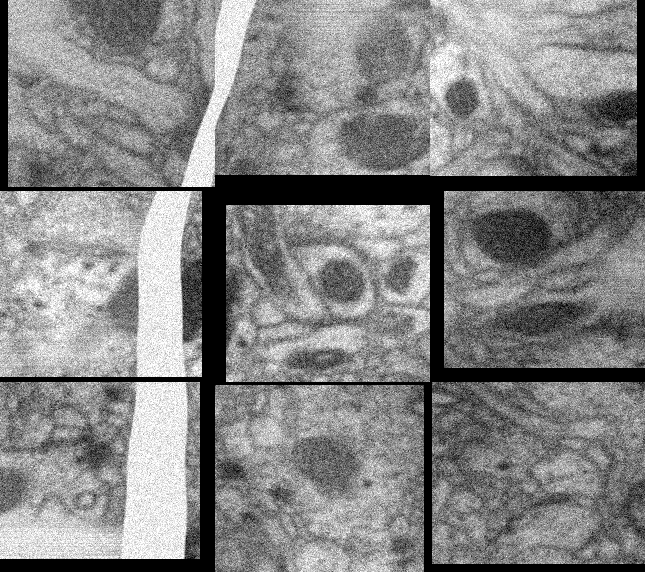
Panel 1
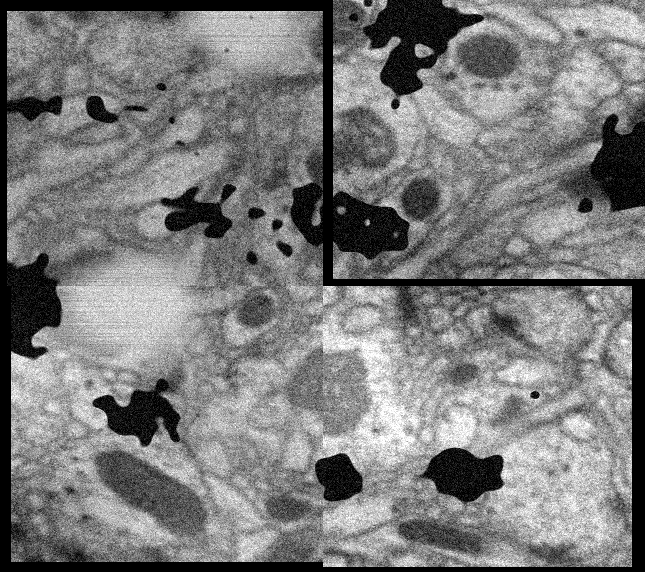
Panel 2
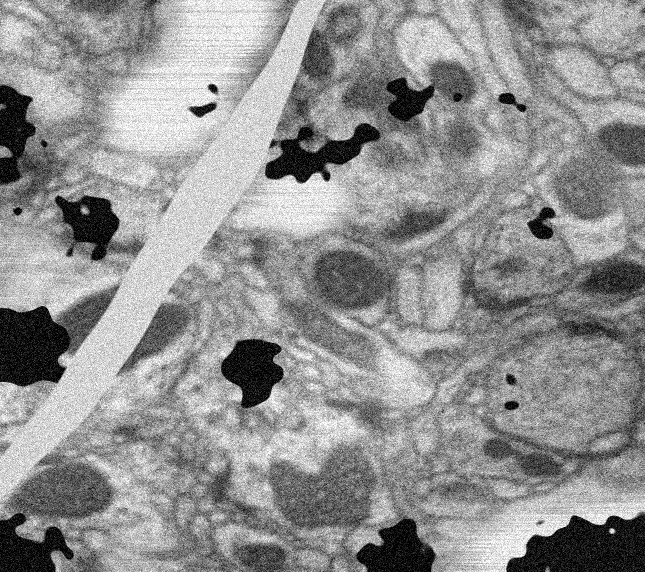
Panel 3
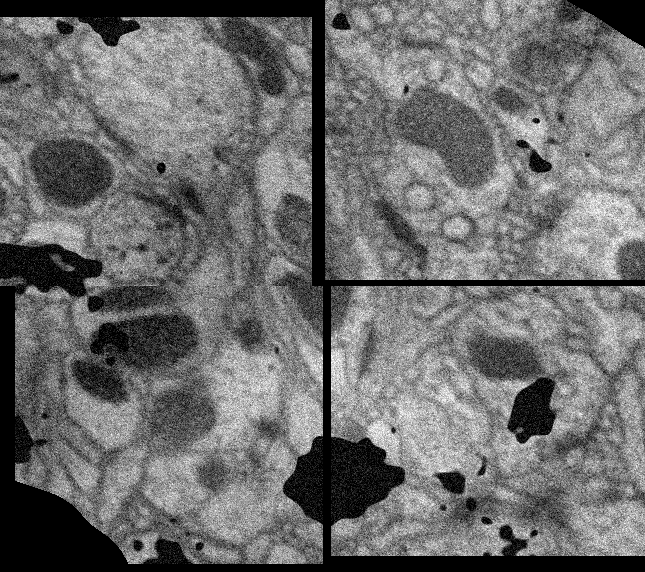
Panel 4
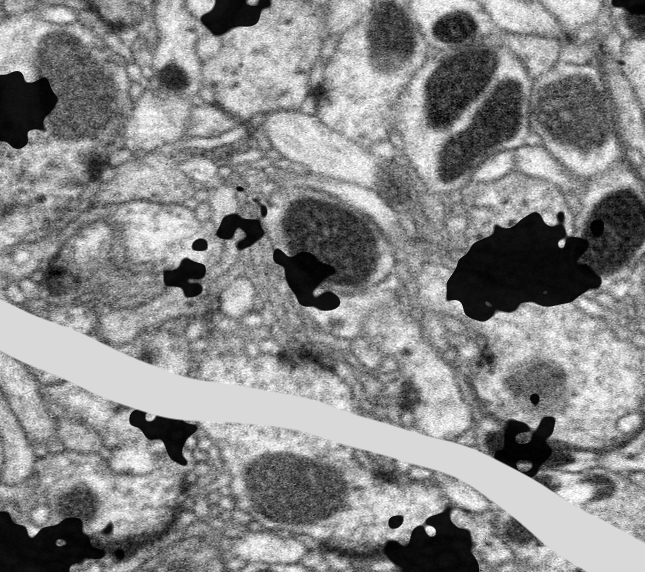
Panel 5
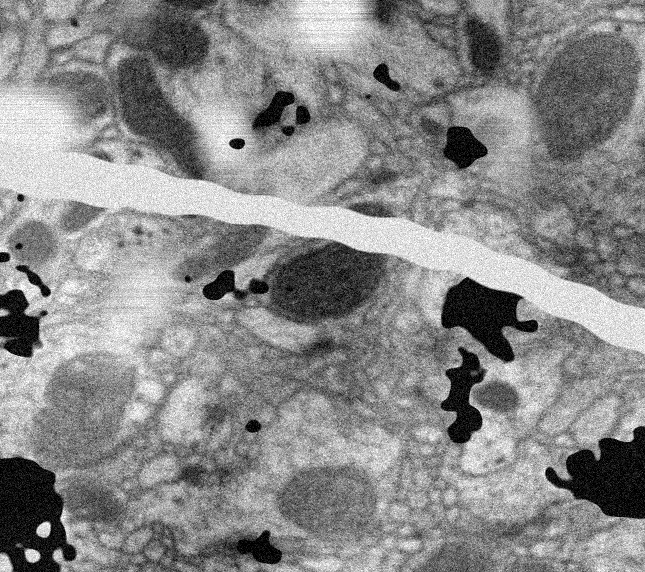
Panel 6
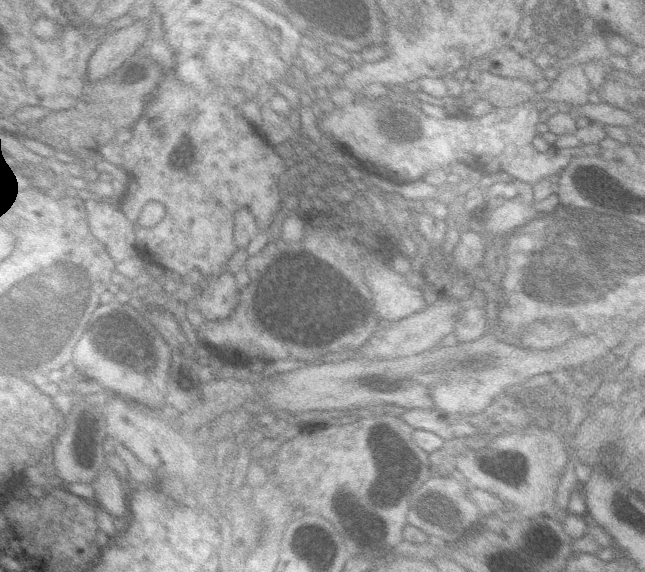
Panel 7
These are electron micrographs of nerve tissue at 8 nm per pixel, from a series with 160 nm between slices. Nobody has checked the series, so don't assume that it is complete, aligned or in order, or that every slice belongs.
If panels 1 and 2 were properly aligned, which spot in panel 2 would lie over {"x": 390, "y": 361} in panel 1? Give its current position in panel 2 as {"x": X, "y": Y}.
{"x": 363, "y": 514}

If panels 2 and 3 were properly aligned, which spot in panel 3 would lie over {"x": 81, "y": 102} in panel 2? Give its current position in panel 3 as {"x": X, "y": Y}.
{"x": 71, "y": 165}

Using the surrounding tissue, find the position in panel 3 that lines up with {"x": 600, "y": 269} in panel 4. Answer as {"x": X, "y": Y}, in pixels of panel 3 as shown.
{"x": 124, "y": 463}

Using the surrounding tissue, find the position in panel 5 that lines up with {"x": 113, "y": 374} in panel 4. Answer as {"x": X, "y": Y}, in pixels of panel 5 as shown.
{"x": 451, "y": 53}

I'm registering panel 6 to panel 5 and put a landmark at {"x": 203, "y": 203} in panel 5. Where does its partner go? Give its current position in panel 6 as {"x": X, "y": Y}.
{"x": 464, "y": 205}

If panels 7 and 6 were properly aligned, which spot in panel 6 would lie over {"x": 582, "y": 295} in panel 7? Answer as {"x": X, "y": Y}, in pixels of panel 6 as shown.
{"x": 68, "y": 368}

